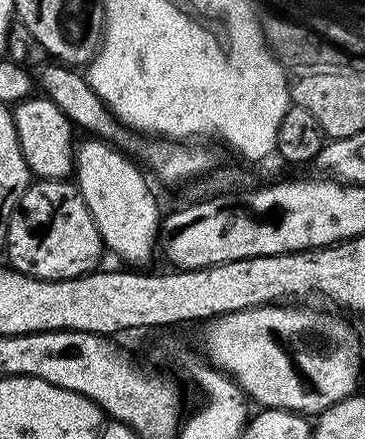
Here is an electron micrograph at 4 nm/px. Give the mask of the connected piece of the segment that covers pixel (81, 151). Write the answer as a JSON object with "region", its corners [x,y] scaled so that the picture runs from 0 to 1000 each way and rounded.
{"region":[[[247,312],[208,335],[205,342],[205,421],[227,446],[249,492],[260,501],[260,519],[271,519],[277,547],[290,572],[323,579],[342,601],[386,601],[416,579],[436,551],[436,517],[447,494],[444,481],[430,481],[430,451],[408,426],[403,408],[386,399],[389,380],[351,349],[334,346],[318,333],[277,321],[274,314]]]}

